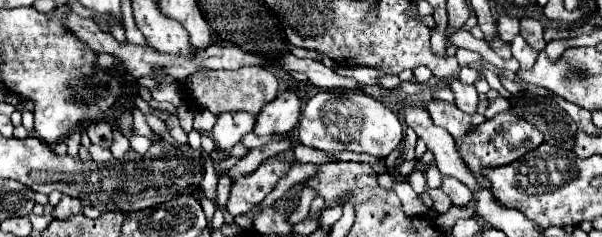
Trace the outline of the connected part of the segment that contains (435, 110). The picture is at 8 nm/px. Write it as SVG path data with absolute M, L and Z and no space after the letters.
M430 100L430 102L426 102L426 108L428 108L434 124L448 130L454 140L462 140L474 126L478 126L486 120L482 114L468 116L462 110L458 110L456 104L442 102L442 100Z

